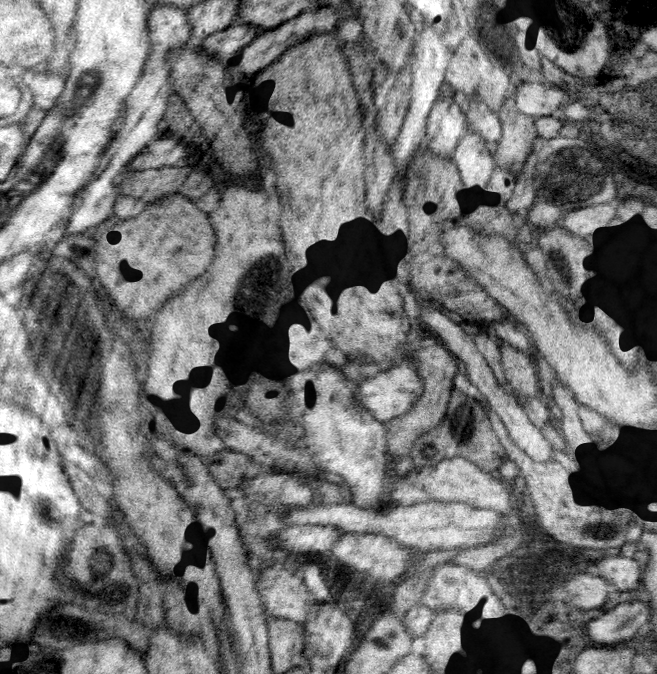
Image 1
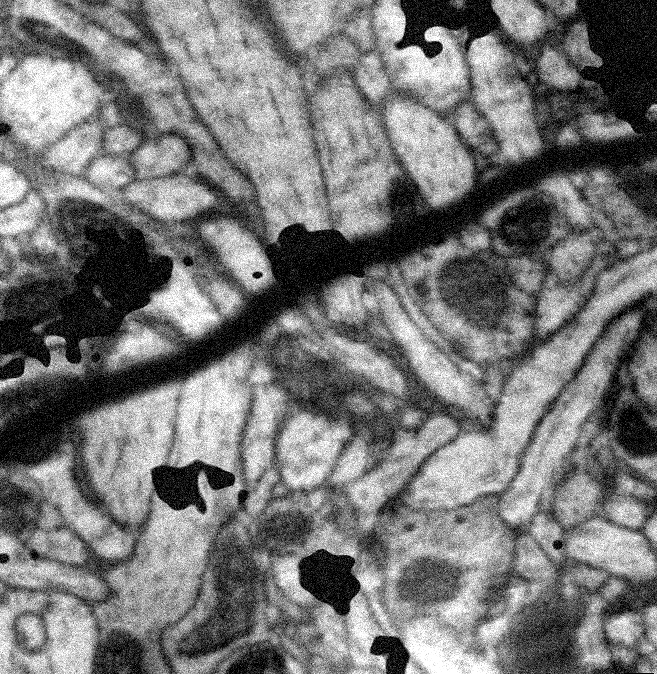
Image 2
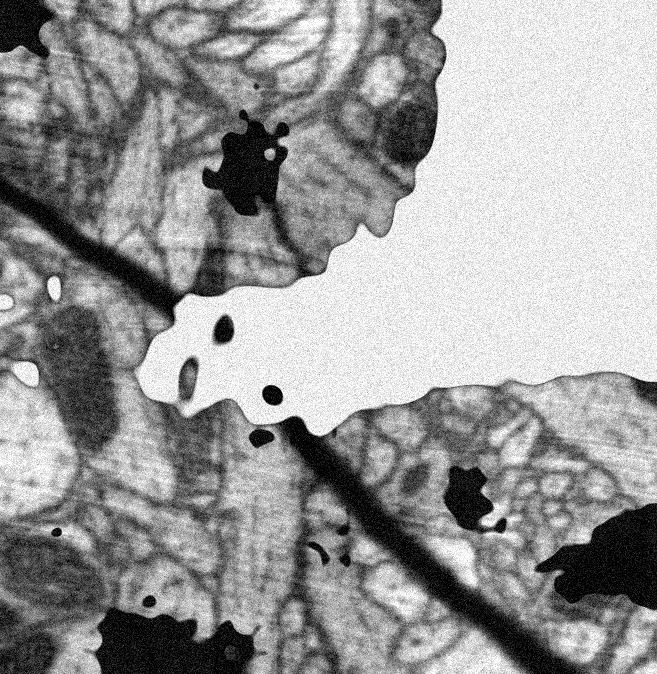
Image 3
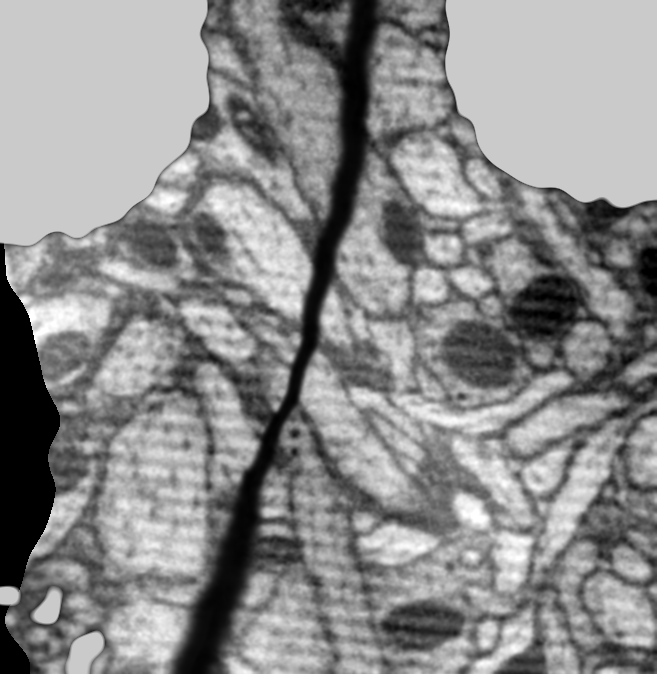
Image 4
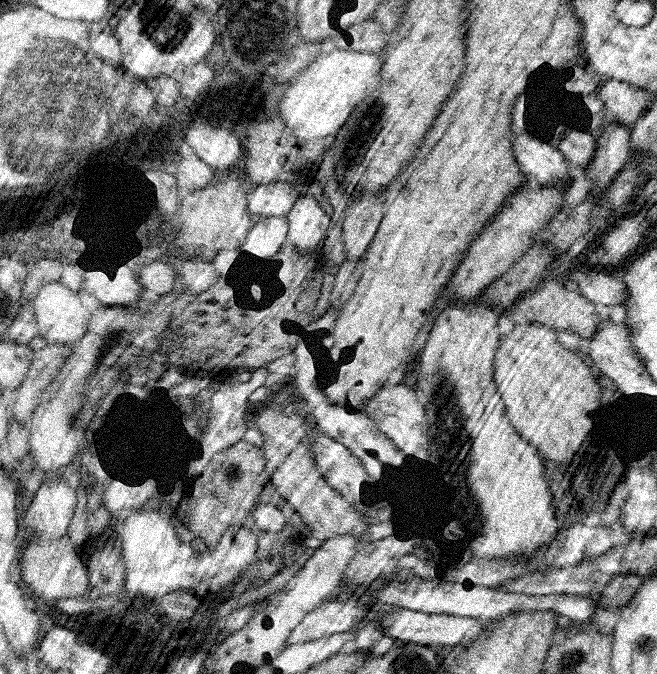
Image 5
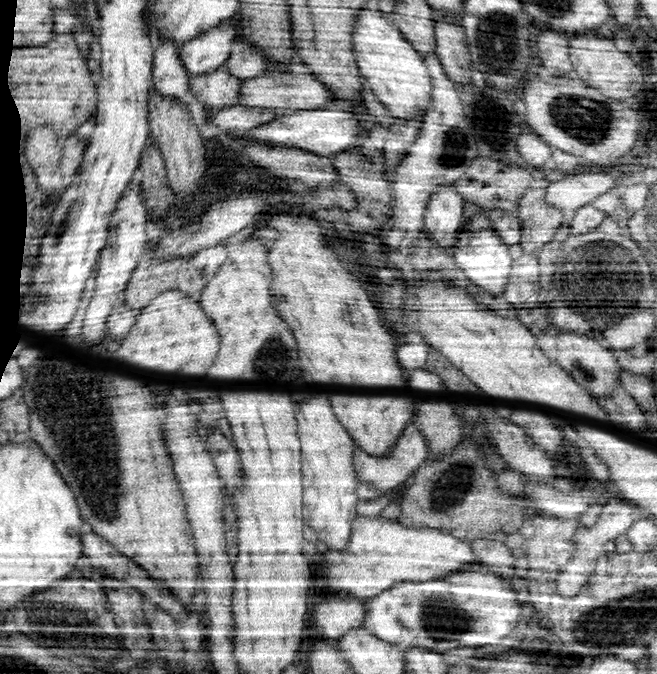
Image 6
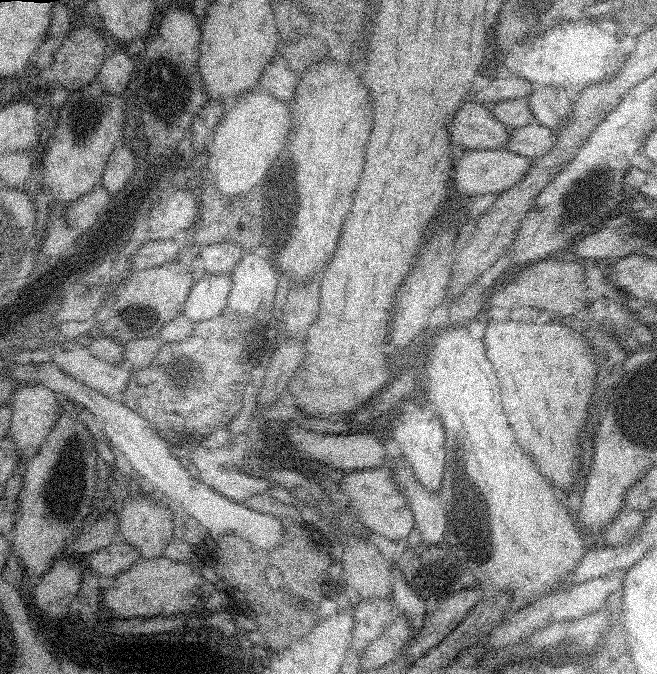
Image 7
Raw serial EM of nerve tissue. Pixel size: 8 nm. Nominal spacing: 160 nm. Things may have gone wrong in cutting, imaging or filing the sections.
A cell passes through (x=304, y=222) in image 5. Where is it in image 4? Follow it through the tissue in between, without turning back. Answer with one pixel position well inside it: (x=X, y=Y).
(x=430, y=284)

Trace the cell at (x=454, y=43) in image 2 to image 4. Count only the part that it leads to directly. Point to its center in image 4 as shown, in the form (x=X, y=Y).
(x=402, y=85)

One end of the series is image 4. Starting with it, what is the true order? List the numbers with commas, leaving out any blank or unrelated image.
4, 2, 7, 5, 1, 6, 3

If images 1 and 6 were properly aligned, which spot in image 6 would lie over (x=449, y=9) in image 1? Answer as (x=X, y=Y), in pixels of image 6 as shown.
(x=445, y=139)

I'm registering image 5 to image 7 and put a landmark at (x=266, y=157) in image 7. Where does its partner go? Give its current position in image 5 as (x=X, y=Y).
(x=338, y=127)

